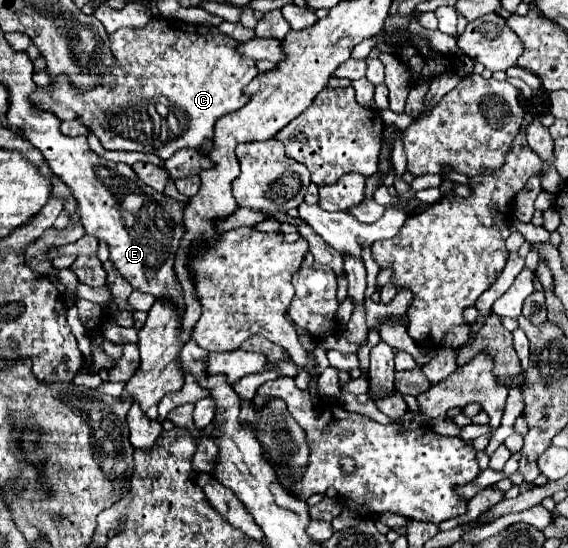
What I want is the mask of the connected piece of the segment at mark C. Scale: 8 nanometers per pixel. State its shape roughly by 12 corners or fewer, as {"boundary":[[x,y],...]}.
{"boundary":[[215,26],[111,34],[81,94],[33,94],[107,150],[209,148],[259,74]]}

